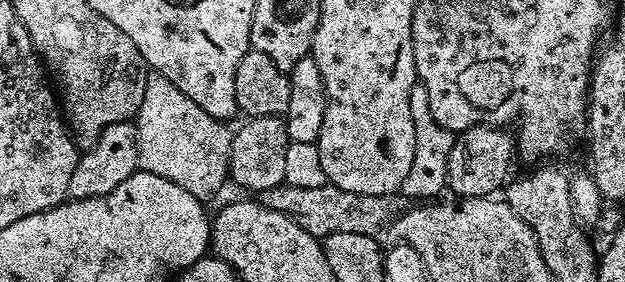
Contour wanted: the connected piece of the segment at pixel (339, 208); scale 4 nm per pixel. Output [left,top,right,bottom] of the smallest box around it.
[266,184,410,240]

